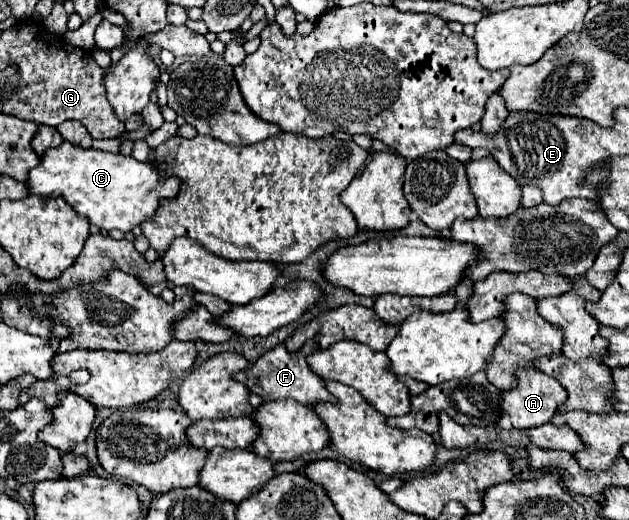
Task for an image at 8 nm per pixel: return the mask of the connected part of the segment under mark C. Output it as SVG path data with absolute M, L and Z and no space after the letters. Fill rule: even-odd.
M62 142L58 148L50 148L40 156L40 164L28 172L26 186L30 194L42 198L64 198L98 228L130 232L134 226L154 216L160 198L174 198L178 194L180 180L176 176L160 180L158 172L148 162L138 162L132 156L108 154L94 148L84 150Z

